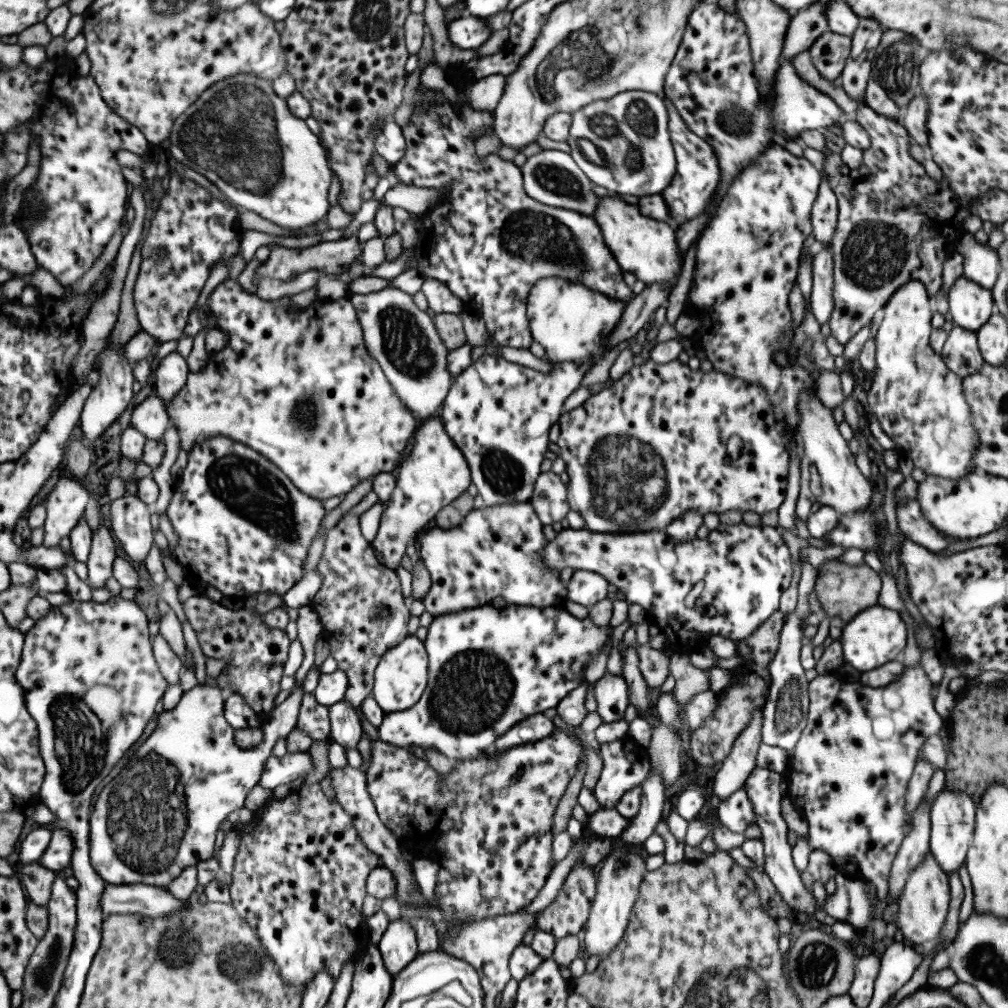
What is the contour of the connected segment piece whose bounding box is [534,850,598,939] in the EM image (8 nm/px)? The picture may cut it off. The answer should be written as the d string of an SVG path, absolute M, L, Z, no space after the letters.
M585 850L580 859L578 859L578 863L568 873L556 899L546 909L534 914L534 924L537 926L538 931L550 933L558 939L568 935L577 935L587 924L591 906L595 899L595 892L597 891L596 870L598 866L592 869L590 867L583 867L584 853Z

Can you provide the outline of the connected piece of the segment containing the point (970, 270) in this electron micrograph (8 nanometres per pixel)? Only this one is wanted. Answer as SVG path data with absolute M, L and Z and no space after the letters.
M967 233L960 239L958 253L964 257L962 275L982 288L992 290L999 275L997 251L988 244L980 245L976 235Z

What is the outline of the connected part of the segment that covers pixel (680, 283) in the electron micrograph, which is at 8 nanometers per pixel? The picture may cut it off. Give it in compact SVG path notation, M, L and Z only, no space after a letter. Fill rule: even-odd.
M691 244L691 247L684 255L682 270L677 279L676 285L669 295L669 307L666 312L666 320L671 325L676 324L678 317L683 314L684 304L686 298L688 298L688 292L690 291L691 280L693 279L693 272L695 268L695 256L696 247L695 244Z

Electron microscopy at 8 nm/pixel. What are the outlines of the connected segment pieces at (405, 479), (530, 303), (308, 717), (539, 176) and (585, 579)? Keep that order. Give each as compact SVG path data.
M428 419L418 426L412 450L395 473L396 486L392 496L385 501L379 529L371 545L381 563L396 570L401 565L406 546L414 542L415 536L439 510L467 492L472 480L465 456L446 433L441 419Z
M561 276L538 280L527 299L527 316L534 341L542 344L550 363L577 360L589 362L609 351L607 340L618 326L627 304L589 290Z
M313 692L303 694L298 722L295 727L306 732L313 740L330 739L329 708L318 704Z
M544 149L528 157L520 172L522 172L522 186L526 196L530 196L530 199L538 203L576 211L588 216L593 216L593 212L600 204L601 198L592 191L593 183L582 173L570 153L556 149Z
M574 571L568 582L569 600L591 608L600 600L607 598L608 586L610 583L597 572L592 571Z

